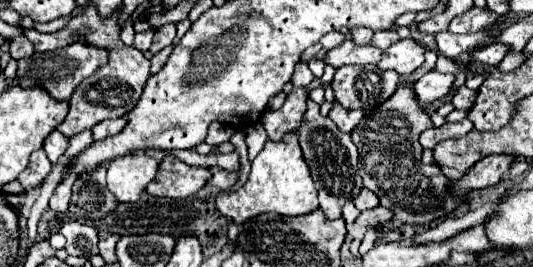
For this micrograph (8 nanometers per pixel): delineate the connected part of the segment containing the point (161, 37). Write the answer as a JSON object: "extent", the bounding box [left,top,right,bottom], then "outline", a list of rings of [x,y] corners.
{"extent":[150,24,176,54],"outline":[[[166,24],[166,26],[154,28],[154,40],[152,40],[150,52],[156,54],[156,52],[160,52],[162,48],[170,46],[172,40],[174,40],[174,36],[176,36],[176,24]]]}

